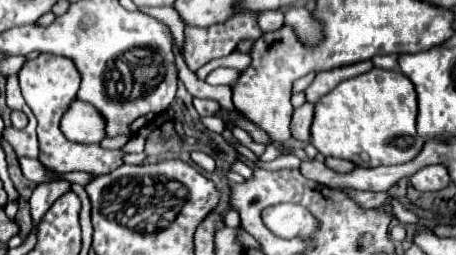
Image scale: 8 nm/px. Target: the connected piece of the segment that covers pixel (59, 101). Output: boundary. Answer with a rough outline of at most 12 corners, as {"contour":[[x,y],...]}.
{"contour":[[39,54],[17,76],[39,120],[39,160],[49,170],[98,176],[121,150],[69,142],[59,120],[76,99],[71,60]]}

